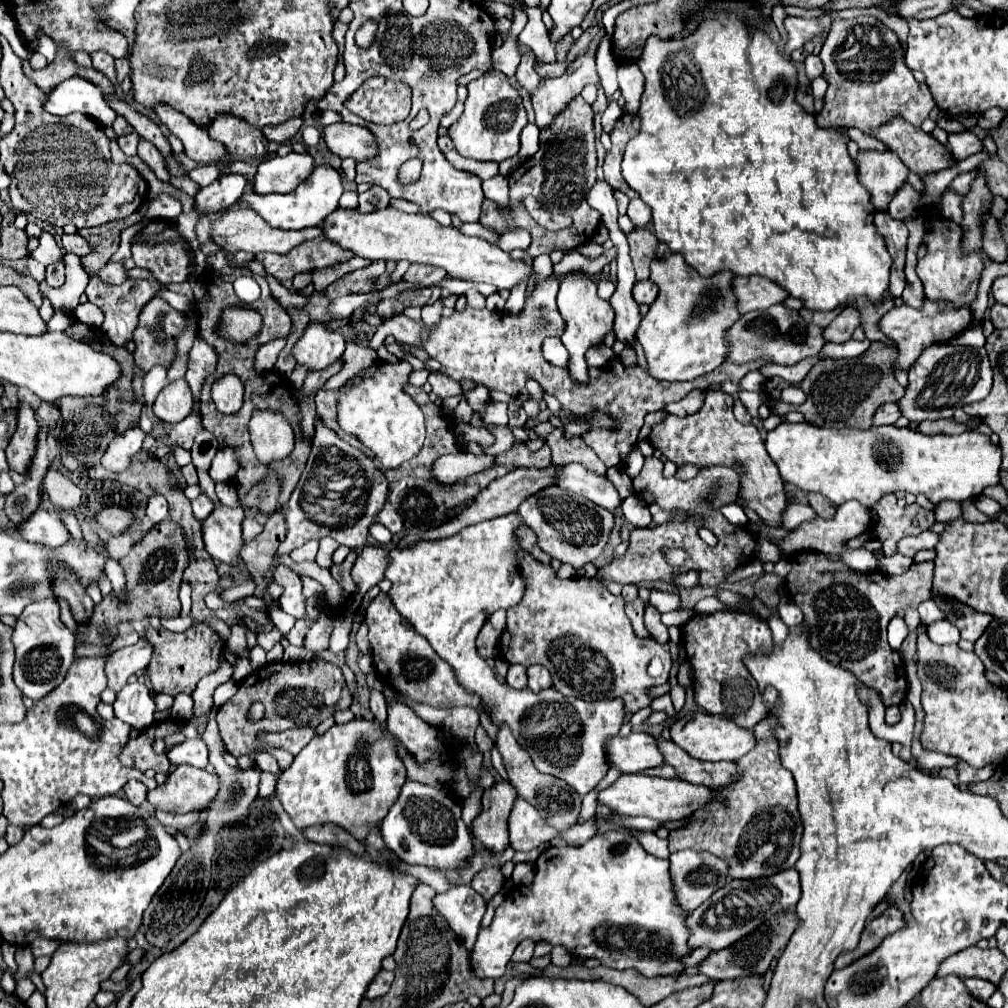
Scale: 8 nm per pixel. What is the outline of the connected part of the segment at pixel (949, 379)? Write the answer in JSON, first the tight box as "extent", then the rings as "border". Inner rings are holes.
{"extent":[898,343,992,423],"border":[[[946,343],[930,345],[928,349],[922,351],[922,355],[910,367],[910,381],[908,381],[902,401],[898,401],[898,407],[902,409],[902,417],[906,417],[912,423],[922,423],[926,419],[936,421],[936,419],[952,417],[954,411],[966,403],[982,401],[984,397],[988,397],[990,389],[992,389],[992,367],[990,367],[988,353],[984,347],[974,349],[974,347],[962,347],[962,345],[950,345],[950,343],[948,345]]]}

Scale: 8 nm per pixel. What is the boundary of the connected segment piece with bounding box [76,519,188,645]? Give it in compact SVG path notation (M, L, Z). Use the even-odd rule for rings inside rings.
M166 519L162 525L154 525L154 529L150 529L118 563L122 563L126 573L126 601L120 603L114 593L106 595L94 607L90 621L86 621L86 625L76 625L76 639L80 645L110 645L112 637L118 635L120 623L144 621L146 617L174 619L180 615L178 589L182 583L182 573L188 565L188 553L182 531L174 521Z

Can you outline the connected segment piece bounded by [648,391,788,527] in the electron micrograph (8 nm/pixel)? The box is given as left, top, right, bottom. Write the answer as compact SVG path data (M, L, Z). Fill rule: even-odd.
M708 391L700 411L686 417L668 415L662 425L654 427L648 441L654 449L662 451L668 461L676 463L676 467L696 465L698 469L706 469L714 465L734 467L736 463L740 463L740 497L744 501L744 507L754 509L766 525L780 527L780 513L788 505L786 497L782 495L784 481L780 479L774 461L764 449L758 429L752 423L742 425L740 421L736 421L732 407L732 395L726 395L722 391Z

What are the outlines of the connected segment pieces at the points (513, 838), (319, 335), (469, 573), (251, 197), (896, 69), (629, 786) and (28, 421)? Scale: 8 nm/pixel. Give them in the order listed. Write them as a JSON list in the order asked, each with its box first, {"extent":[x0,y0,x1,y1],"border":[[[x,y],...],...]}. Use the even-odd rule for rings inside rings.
[{"extent":[510,797,558,851],"border":[[[518,797],[510,813],[510,845],[516,851],[530,851],[554,837],[558,837],[558,831],[542,821],[538,809]]]},{"extent":[292,323,346,373],"border":[[[312,323],[306,333],[294,343],[292,357],[298,365],[304,365],[308,373],[326,369],[344,353],[346,341],[338,331],[330,331],[320,323]]]},{"extent":[384,513,624,795],"border":[[[512,513],[464,527],[458,535],[446,539],[416,541],[410,547],[390,549],[390,561],[384,573],[392,581],[388,595],[394,607],[428,639],[430,647],[454,667],[460,685],[480,695],[492,721],[506,723],[512,729],[536,769],[560,777],[580,795],[586,795],[608,771],[604,741],[618,735],[624,723],[622,699],[588,703],[576,697],[564,697],[556,689],[544,689],[540,693],[532,693],[528,687],[512,689],[500,683],[488,663],[476,653],[474,639],[486,617],[496,609],[516,605],[524,595],[524,581],[514,555],[520,549],[514,539],[518,525],[522,525],[522,519],[518,513]]]},{"extent":[240,165,342,229],"border":[[[318,165],[314,167],[312,175],[296,187],[296,191],[280,195],[280,193],[270,193],[270,195],[256,195],[246,189],[246,193],[240,197],[240,201],[248,203],[252,209],[256,209],[262,219],[268,221],[268,225],[274,225],[278,229],[306,229],[306,227],[316,227],[320,221],[324,221],[336,207],[338,199],[342,195],[342,175],[330,167],[330,165]]]},{"extent":[816,17,936,133],"border":[[[874,17],[834,19],[820,59],[824,63],[824,79],[828,81],[824,107],[816,113],[816,125],[820,127],[858,127],[868,133],[868,129],[886,123],[894,115],[902,115],[908,123],[920,125],[936,107],[928,85],[918,83],[904,65],[896,33]]]},{"extent":[596,773,710,821],"border":[[[622,773],[610,787],[598,791],[596,803],[606,805],[620,815],[634,815],[634,817],[650,817],[658,821],[684,821],[696,809],[700,809],[706,801],[710,801],[710,789],[704,785],[692,785],[682,779],[660,779],[648,777],[642,773],[626,775]]]},{"extent":[6,401,38,473],"border":[[[20,401],[16,409],[16,423],[18,423],[16,431],[6,447],[6,459],[12,471],[24,473],[34,455],[36,433],[38,433],[38,421],[34,417],[34,411],[24,401]]]}]

